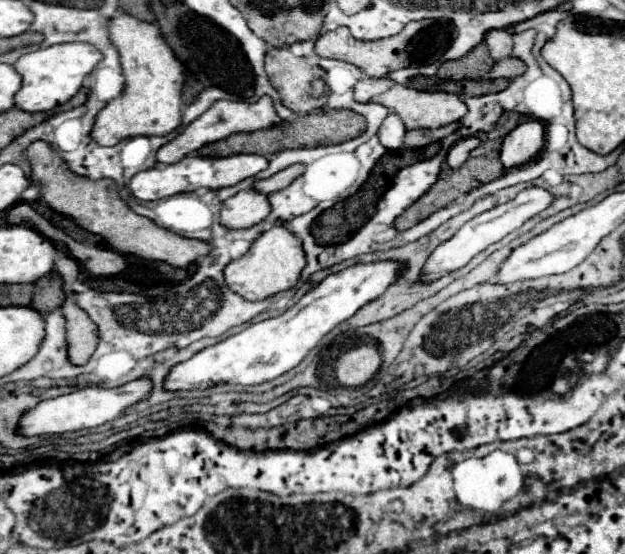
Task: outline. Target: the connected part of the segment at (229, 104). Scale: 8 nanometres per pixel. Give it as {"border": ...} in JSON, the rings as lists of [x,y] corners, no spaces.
{"border":[[[261,97],[257,103],[245,103],[245,101],[215,101],[203,115],[199,115],[193,123],[189,123],[173,141],[165,143],[159,151],[157,151],[157,161],[159,163],[177,163],[177,159],[183,159],[185,155],[189,155],[191,151],[201,149],[207,143],[219,141],[229,137],[231,133],[239,133],[239,131],[259,131],[271,125],[277,125],[281,119],[275,113],[273,101],[269,97]]]}

